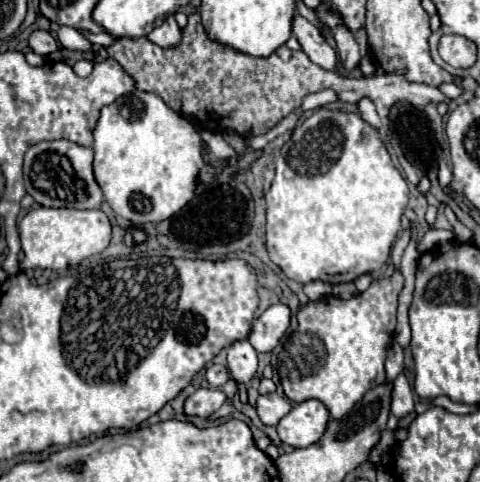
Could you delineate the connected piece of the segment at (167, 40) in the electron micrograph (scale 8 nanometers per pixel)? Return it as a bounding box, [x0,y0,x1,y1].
[148,16,180,48]

